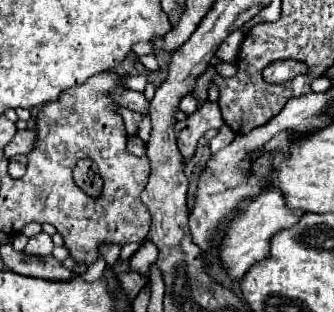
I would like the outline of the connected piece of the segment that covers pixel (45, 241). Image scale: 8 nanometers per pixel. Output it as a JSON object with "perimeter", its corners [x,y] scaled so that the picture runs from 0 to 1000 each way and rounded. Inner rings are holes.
{"perimeter":[[[126,740],[126,747],[114,747],[114,753],[84,766],[84,785],[72,792],[72,811],[78,817],[120,817],[120,824],[132,824],[132,817],[150,817],[156,798],[162,798],[156,760]]]}

